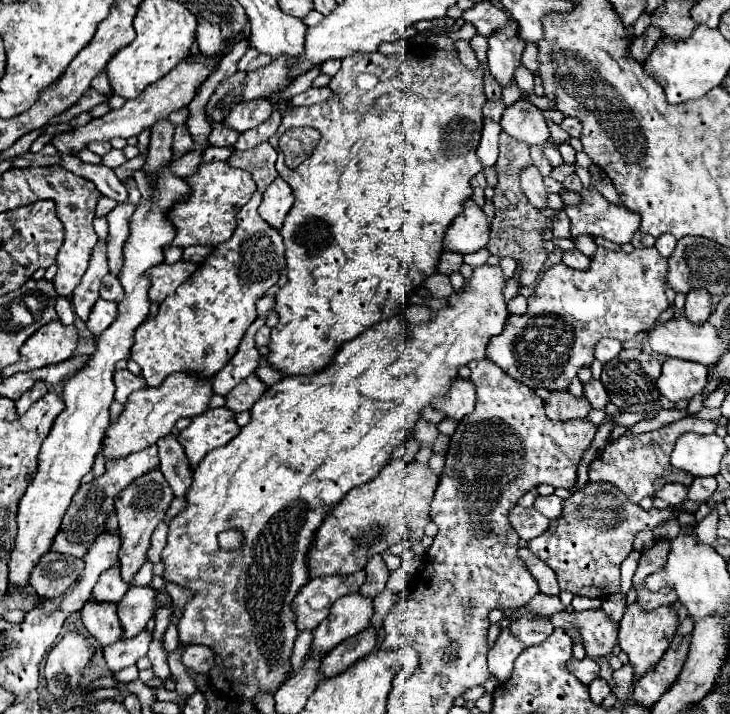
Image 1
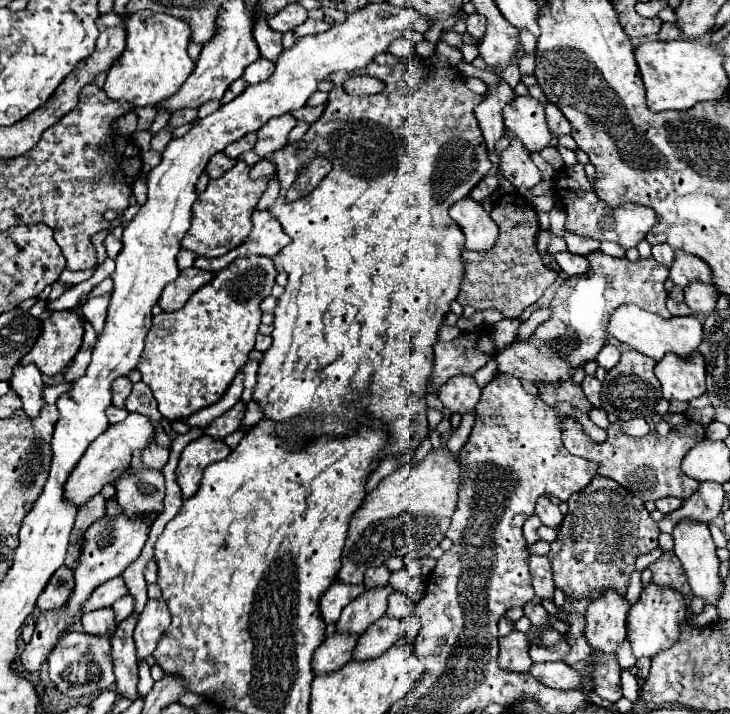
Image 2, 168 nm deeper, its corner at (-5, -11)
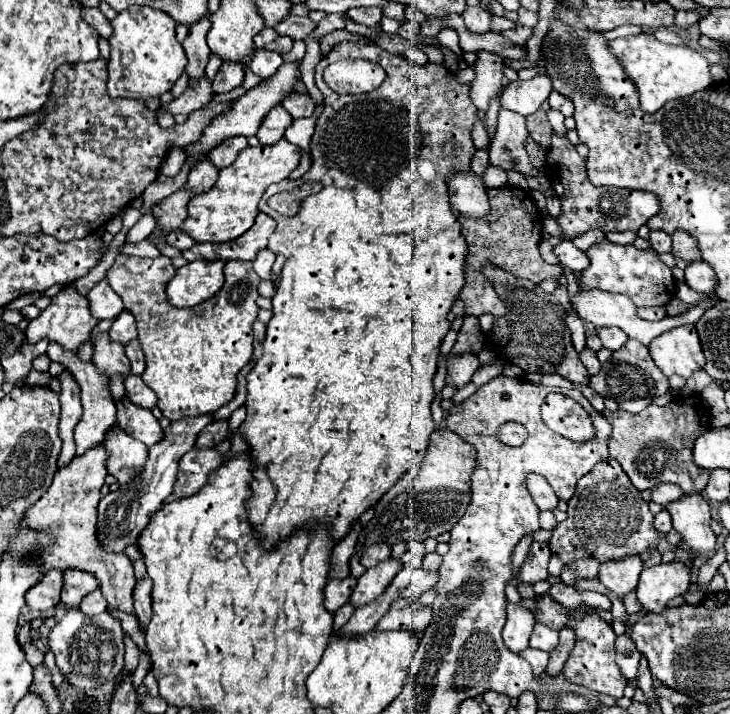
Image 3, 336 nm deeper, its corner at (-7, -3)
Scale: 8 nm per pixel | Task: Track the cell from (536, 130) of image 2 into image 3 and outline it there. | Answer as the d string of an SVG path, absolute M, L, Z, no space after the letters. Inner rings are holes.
M537 75L531 81L513 81L505 87L501 95L501 107L509 111L517 111L523 117L541 109L543 101L547 101L549 93L553 91L547 75Z

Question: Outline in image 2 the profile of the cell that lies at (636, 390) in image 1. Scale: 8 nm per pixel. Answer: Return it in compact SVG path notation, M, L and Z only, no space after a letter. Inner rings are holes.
M623 351L619 363L607 371L601 389L601 405L607 413L615 413L619 421L631 421L635 417L653 415L655 405L661 401L661 383L653 373L655 361L639 351Z

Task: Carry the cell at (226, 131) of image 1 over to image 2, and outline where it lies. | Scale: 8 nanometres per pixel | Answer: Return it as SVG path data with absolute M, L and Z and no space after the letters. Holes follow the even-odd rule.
M219 153L219 155L213 155L205 167L209 179L219 179L223 173L227 173L231 167L235 165L235 159L227 159L227 155Z

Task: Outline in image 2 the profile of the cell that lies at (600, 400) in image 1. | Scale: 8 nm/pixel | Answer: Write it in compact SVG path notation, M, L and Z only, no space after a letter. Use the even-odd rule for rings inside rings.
M585 375L585 379L583 379L581 385L583 385L583 391L585 391L587 399L591 401L591 405L593 405L593 407L599 407L599 393L601 393L601 383L599 383L599 379Z

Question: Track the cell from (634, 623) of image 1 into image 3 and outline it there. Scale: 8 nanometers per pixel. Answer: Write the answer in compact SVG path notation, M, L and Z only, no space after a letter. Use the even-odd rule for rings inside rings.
M661 563L651 569L641 571L637 585L637 599L649 613L661 613L667 609L669 601L683 595L689 589L691 571L685 563Z

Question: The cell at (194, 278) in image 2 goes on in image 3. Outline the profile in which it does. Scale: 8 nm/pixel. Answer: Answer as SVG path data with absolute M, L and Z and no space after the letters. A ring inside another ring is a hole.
M191 261L177 269L175 277L167 283L167 297L173 307L193 307L209 297L213 297L223 285L225 261Z

